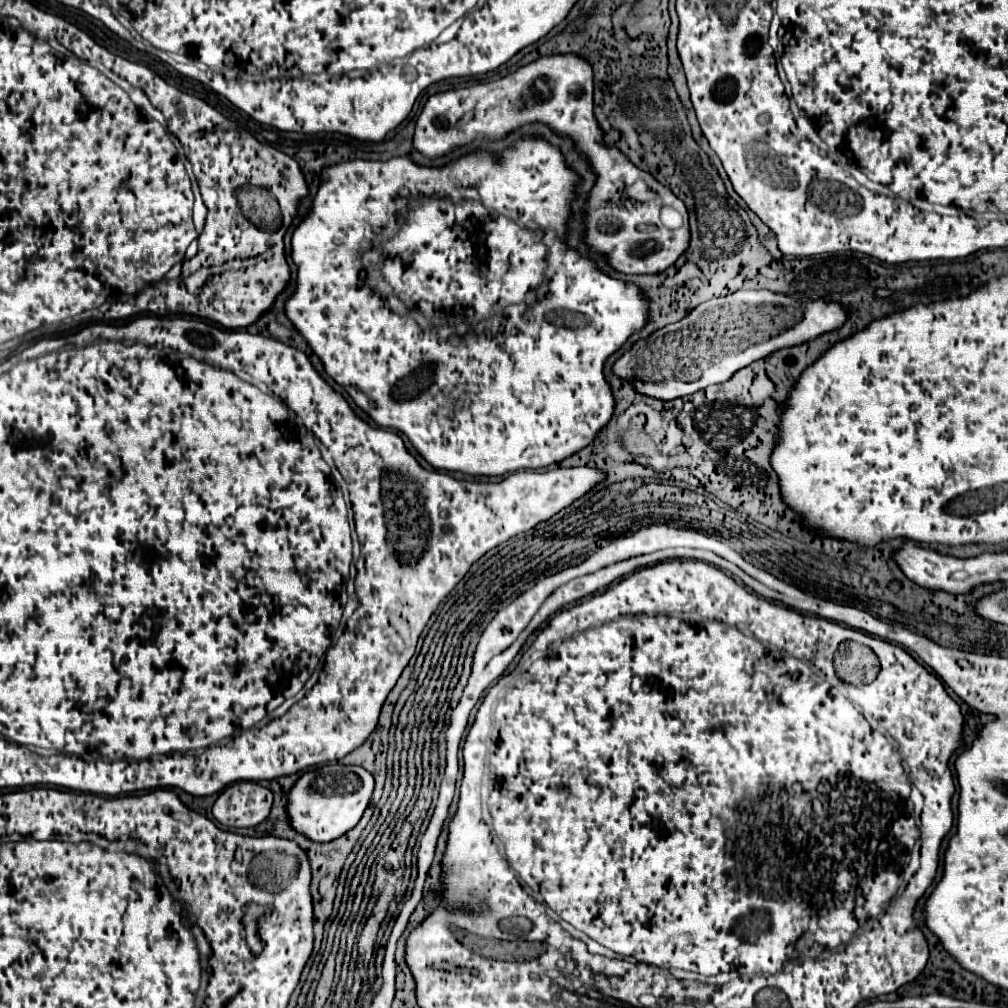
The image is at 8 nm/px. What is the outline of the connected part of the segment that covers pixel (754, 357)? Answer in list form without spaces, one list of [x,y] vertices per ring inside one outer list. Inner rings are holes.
[[[768,289],[760,291],[734,291],[724,297],[710,299],[702,305],[698,305],[690,315],[684,319],[670,323],[658,331],[654,331],[648,337],[638,339],[614,365],[612,373],[620,377],[622,381],[630,381],[632,387],[652,399],[658,401],[672,401],[678,397],[692,395],[700,389],[706,389],[714,383],[728,381],[738,369],[768,357],[770,353],[778,349],[786,349],[790,345],[802,345],[806,341],[812,341],[828,331],[840,329],[848,321],[850,309],[844,305],[838,305],[836,301],[822,301],[822,299],[794,299],[790,295],[782,293],[768,293]]]

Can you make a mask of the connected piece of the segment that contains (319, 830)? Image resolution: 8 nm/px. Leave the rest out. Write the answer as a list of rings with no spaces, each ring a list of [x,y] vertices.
[[[328,763],[318,769],[310,769],[292,785],[288,793],[288,821],[296,833],[304,835],[314,843],[334,841],[352,827],[356,827],[364,809],[370,803],[372,789],[374,777],[364,767]]]

